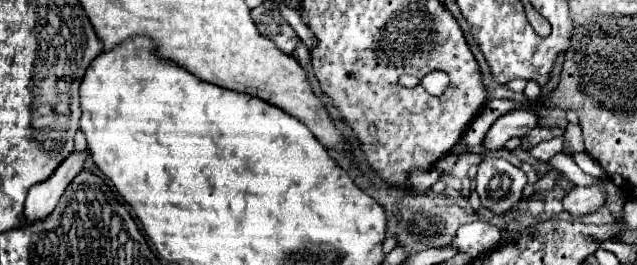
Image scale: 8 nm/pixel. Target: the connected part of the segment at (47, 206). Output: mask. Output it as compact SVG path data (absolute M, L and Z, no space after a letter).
M73 152L61 164L61 168L55 170L55 174L49 180L45 180L29 190L27 200L25 200L25 222L27 224L45 220L45 216L49 216L55 210L59 196L65 192L65 188L71 184L71 180L81 172L83 162L87 158L89 158L89 152L83 152L83 154Z

